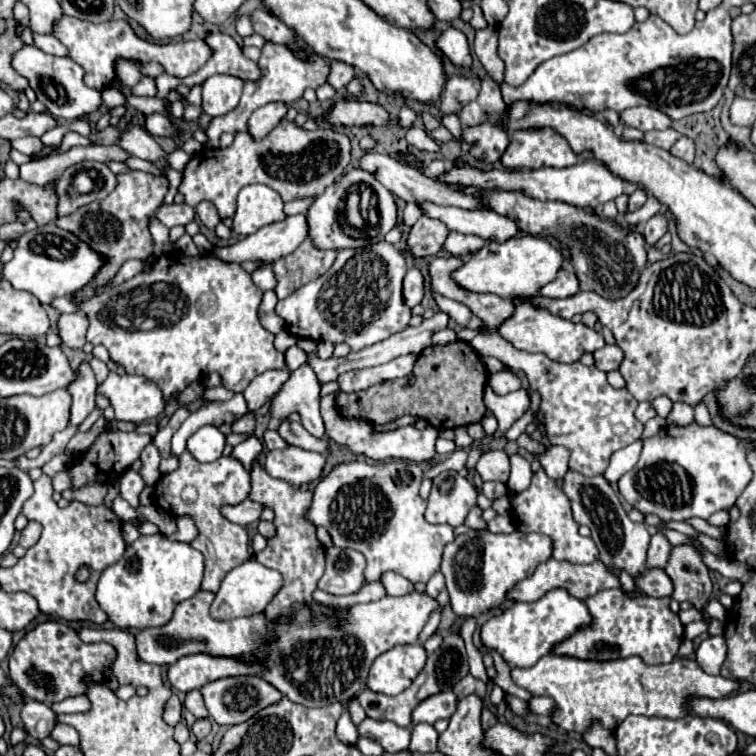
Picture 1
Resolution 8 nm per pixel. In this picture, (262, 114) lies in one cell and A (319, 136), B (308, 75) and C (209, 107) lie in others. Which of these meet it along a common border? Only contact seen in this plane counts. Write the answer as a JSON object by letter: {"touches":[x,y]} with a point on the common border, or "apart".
{"A":{"touches":[267,132]},"B":{"touches":[259,107]},"C":"apart"}

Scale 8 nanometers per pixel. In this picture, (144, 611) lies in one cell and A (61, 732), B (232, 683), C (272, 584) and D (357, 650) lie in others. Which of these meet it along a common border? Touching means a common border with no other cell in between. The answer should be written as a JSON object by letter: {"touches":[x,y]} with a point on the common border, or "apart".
{"A":"apart","B":"apart","C":"apart","D":{"touches":[173,613]}}

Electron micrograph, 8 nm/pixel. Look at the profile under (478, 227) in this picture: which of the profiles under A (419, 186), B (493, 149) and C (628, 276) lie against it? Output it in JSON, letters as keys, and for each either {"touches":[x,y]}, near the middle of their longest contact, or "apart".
{"A":{"touches":[449,205]},"B":"apart","C":{"touches":[503,215]}}

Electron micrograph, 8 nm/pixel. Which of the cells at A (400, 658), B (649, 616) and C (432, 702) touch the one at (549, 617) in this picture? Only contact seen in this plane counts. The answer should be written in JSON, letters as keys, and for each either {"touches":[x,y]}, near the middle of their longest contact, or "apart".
{"A":"apart","B":{"touches":[578,629]},"C":"apart"}

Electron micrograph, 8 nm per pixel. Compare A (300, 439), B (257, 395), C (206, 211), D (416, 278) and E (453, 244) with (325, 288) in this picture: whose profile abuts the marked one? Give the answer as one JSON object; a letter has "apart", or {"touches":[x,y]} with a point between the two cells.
{"A":"apart","B":"apart","C":"apart","D":{"touches":[402,290]},"E":"apart"}

